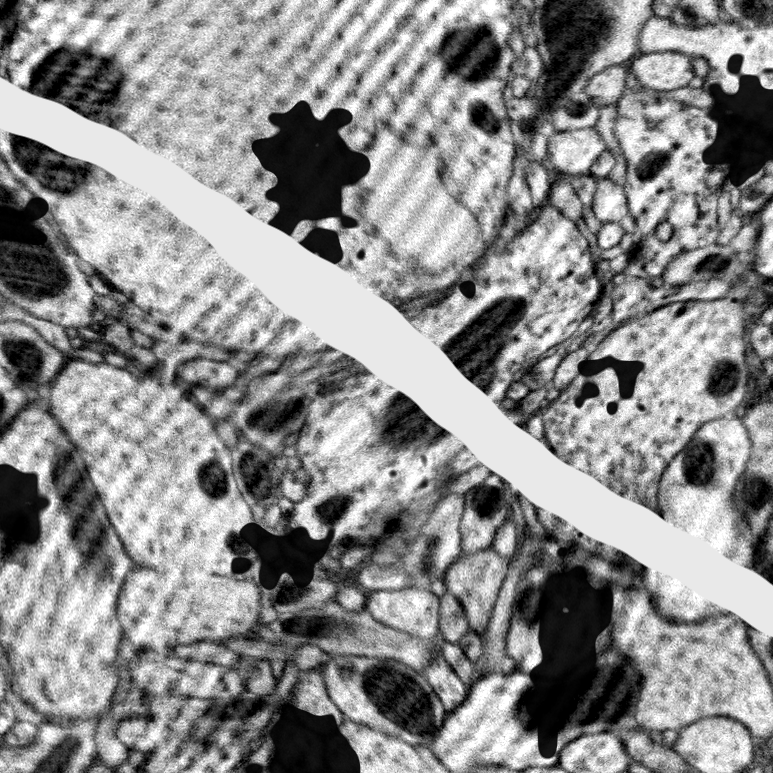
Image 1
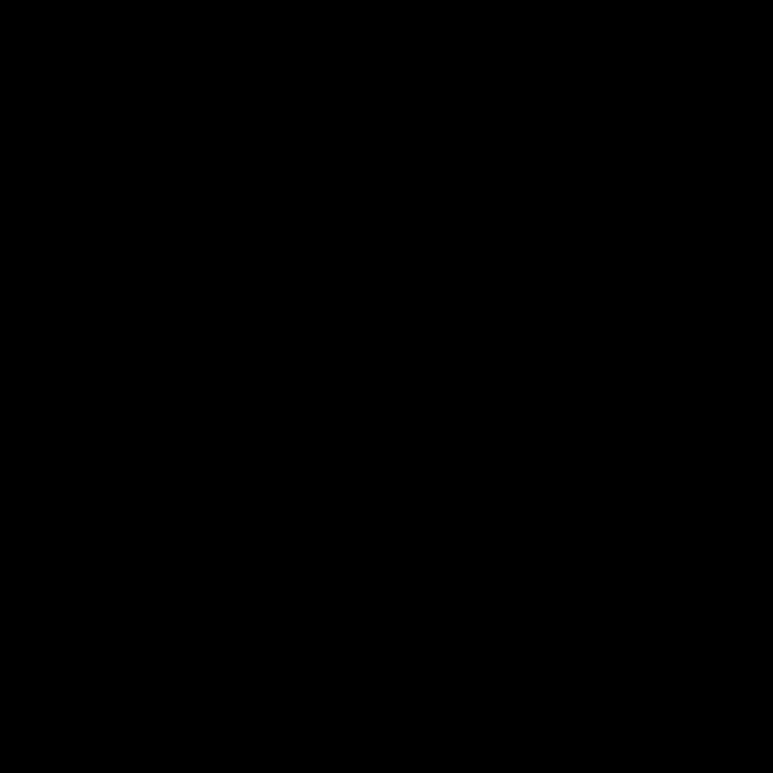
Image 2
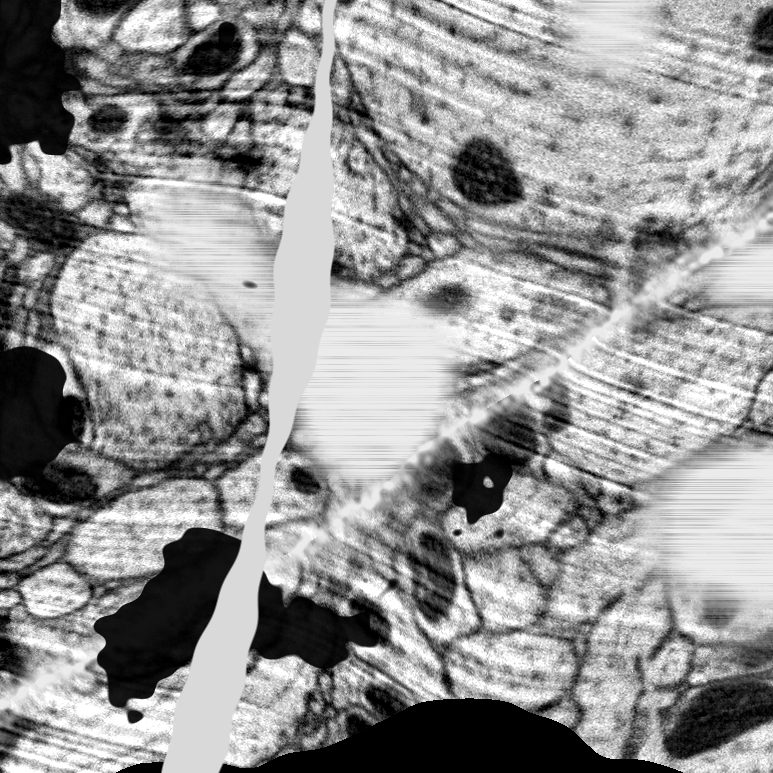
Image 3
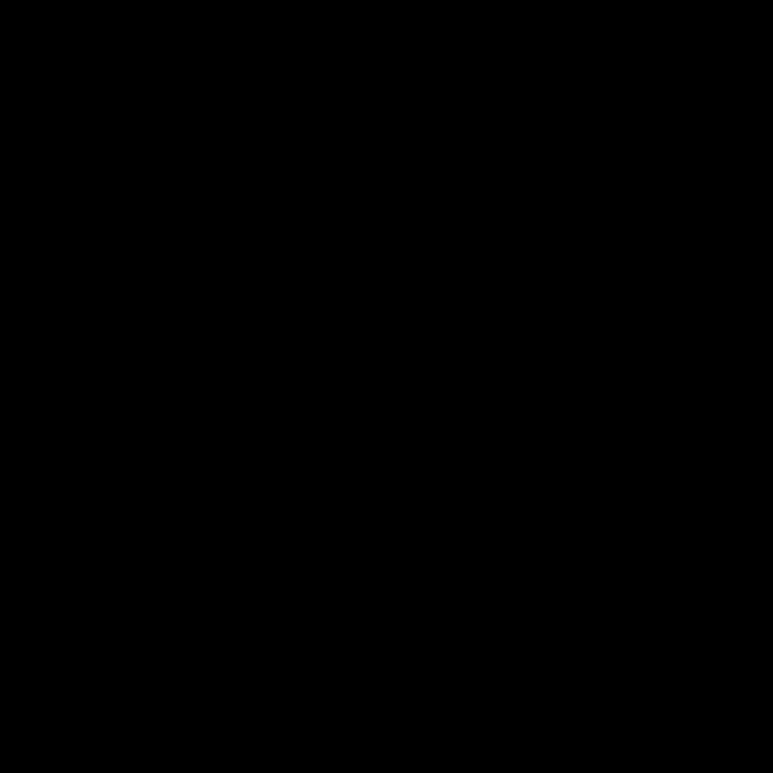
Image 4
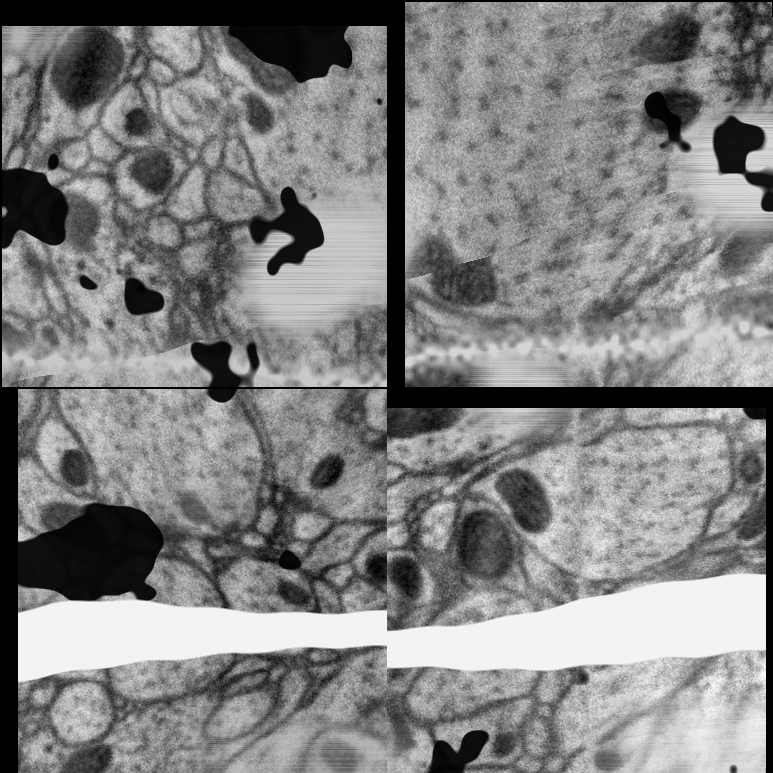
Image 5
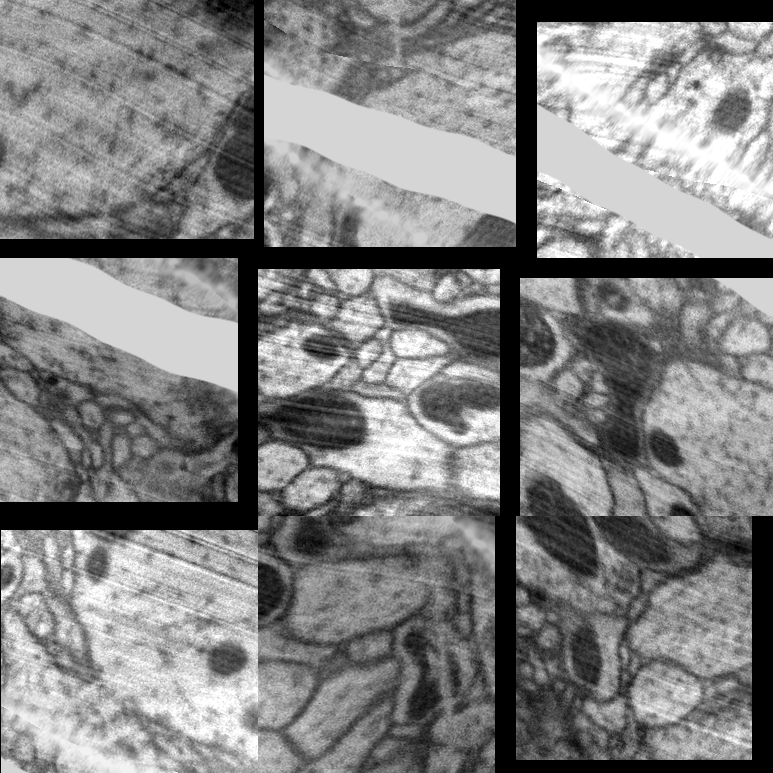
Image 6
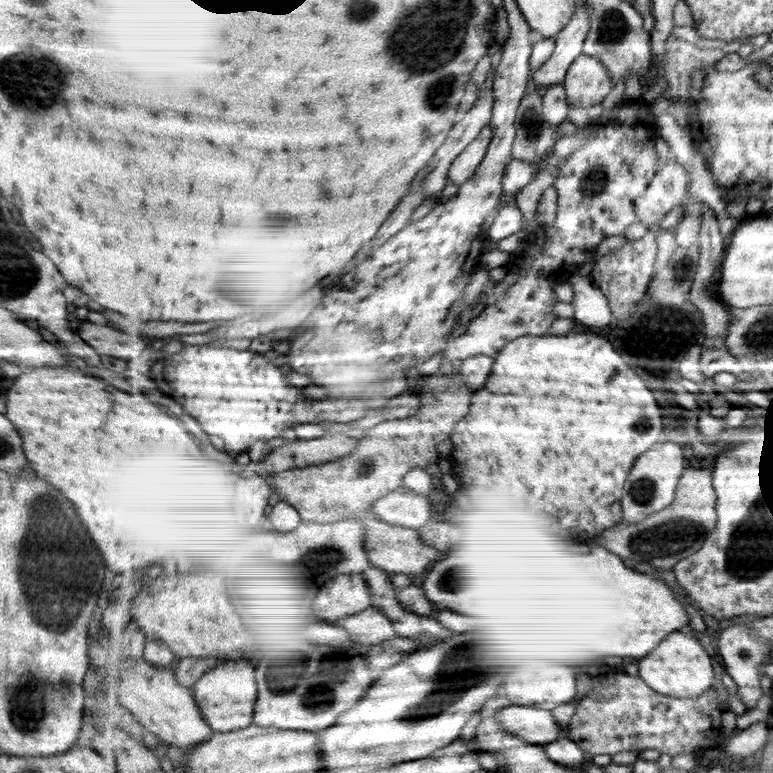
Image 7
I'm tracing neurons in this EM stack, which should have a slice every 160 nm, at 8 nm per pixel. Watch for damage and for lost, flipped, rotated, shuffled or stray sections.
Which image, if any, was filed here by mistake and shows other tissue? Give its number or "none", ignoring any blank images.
none

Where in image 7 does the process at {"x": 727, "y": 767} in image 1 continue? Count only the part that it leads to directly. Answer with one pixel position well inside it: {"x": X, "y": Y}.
{"x": 679, "y": 669}

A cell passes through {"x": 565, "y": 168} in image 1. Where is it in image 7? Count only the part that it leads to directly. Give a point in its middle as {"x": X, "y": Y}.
{"x": 462, "y": 167}

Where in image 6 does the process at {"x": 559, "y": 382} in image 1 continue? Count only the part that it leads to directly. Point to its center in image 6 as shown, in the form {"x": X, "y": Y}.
{"x": 23, "y": 385}

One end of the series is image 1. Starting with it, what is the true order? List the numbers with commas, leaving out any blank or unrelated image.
1, 6, 7, 3, 5

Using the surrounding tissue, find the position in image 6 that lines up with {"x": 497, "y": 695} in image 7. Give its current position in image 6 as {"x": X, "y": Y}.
{"x": 326, "y": 458}

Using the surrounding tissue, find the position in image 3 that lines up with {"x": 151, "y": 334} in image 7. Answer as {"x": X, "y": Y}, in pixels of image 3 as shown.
{"x": 599, "y": 260}

